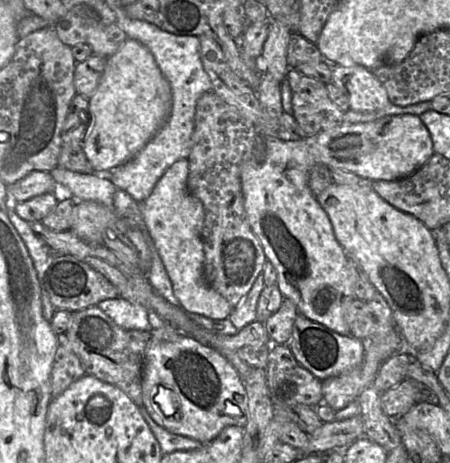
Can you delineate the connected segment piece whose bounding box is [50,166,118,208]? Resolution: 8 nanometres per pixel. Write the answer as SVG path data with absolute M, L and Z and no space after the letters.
M56 167L50 171L58 186L69 190L77 201L94 201L113 208L117 187L106 175L84 174Z

